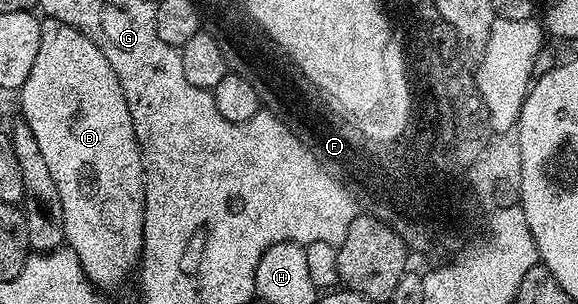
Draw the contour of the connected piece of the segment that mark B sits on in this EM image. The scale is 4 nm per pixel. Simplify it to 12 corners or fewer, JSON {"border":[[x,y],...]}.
{"border":[[42,19],[17,96],[96,288],[143,255],[143,153],[103,50]]}

